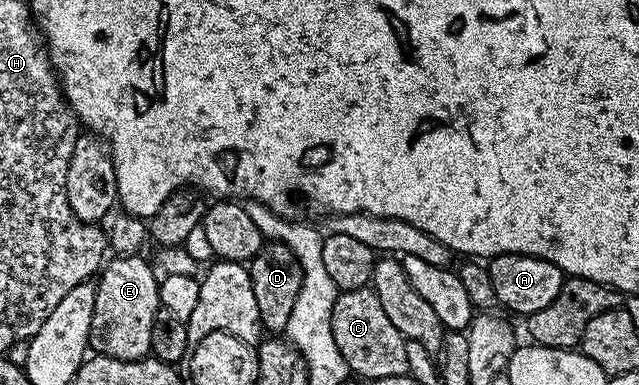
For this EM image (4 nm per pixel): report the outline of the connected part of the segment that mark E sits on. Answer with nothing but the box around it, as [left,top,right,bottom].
[89,256,162,362]

